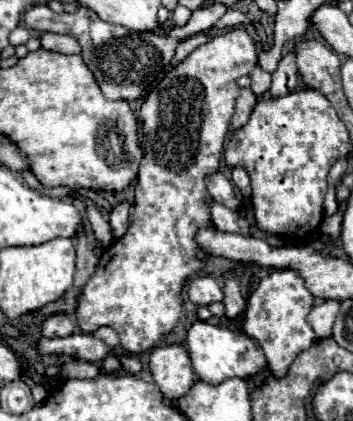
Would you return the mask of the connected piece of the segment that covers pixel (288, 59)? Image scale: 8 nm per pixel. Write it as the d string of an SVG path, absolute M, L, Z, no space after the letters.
M288 52L280 62L276 72L272 74L272 86L270 96L286 96L296 88L298 70L296 70L296 54Z

